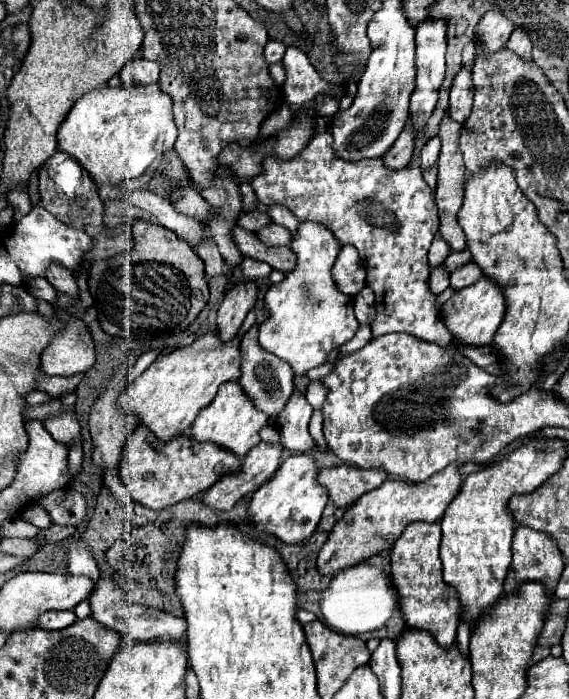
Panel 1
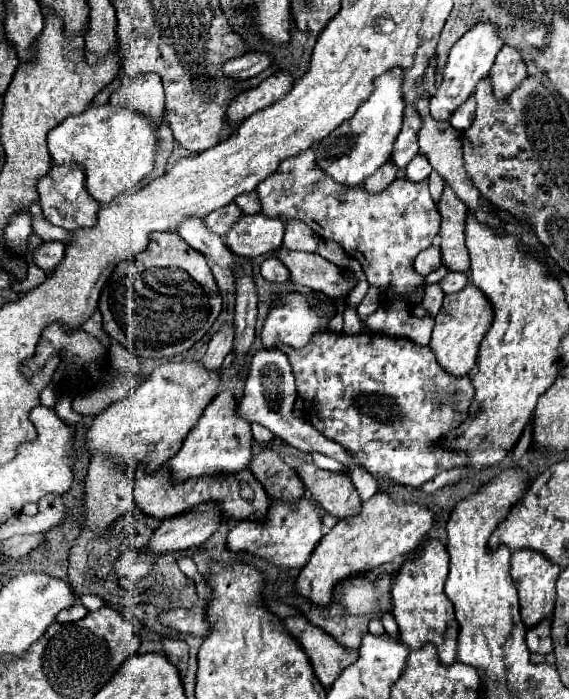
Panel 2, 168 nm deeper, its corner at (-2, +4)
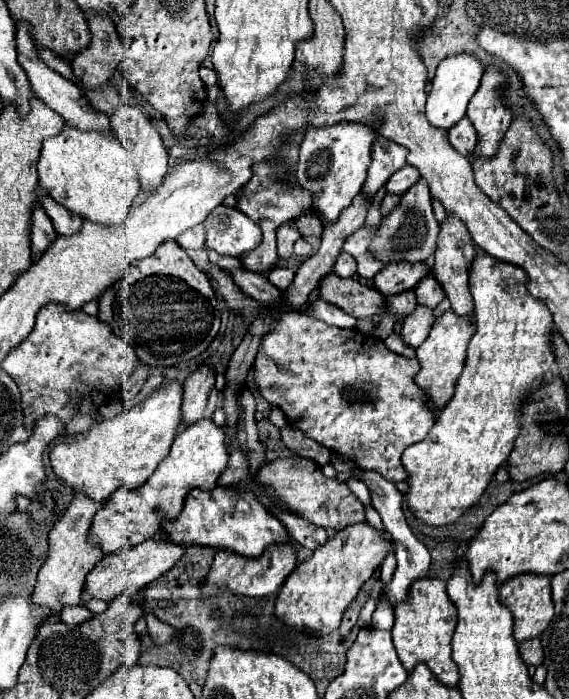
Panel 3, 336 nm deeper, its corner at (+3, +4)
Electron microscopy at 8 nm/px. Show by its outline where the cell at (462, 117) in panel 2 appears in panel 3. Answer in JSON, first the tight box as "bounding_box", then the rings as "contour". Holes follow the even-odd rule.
{"bounding_box":[449,117,477,155],"contour":[[[463,117],[459,123],[455,123],[455,127],[449,129],[449,141],[451,145],[455,145],[455,149],[461,155],[471,155],[477,143],[477,131],[473,127],[471,121],[467,121],[467,117]]]}

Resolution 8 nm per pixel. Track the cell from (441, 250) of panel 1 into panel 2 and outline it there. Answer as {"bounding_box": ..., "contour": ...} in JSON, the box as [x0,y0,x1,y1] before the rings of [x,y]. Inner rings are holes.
{"bounding_box":[412,247,442,277],"contour":[[[428,247],[428,249],[420,251],[420,253],[416,255],[414,263],[412,263],[414,271],[416,271],[418,275],[424,275],[424,277],[426,277],[428,273],[436,271],[440,265],[442,265],[442,259],[440,259],[440,249],[438,249],[438,247]]]}

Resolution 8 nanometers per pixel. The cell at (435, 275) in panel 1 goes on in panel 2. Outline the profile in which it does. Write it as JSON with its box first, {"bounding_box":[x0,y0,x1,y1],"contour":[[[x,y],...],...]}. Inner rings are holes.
{"bounding_box":[422,285,444,317],"contour":[[[430,285],[426,287],[424,291],[424,299],[422,299],[422,307],[428,311],[430,317],[436,317],[440,307],[442,307],[442,299],[444,299],[444,293],[438,285]]]}

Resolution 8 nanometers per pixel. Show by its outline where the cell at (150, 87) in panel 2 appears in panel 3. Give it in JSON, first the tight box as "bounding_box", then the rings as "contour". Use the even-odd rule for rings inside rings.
{"bounding_box":[109,105,169,193],"contour":[[[127,105],[117,107],[115,113],[109,115],[109,121],[111,121],[111,127],[113,127],[113,131],[117,133],[121,145],[133,155],[133,161],[135,161],[137,171],[139,171],[141,187],[143,187],[147,193],[155,191],[155,187],[159,187],[159,183],[163,181],[163,175],[165,175],[167,169],[169,169],[167,151],[165,151],[165,147],[163,147],[161,135],[157,133],[155,125],[151,123],[151,119],[149,119],[141,109],[129,109]]]}

